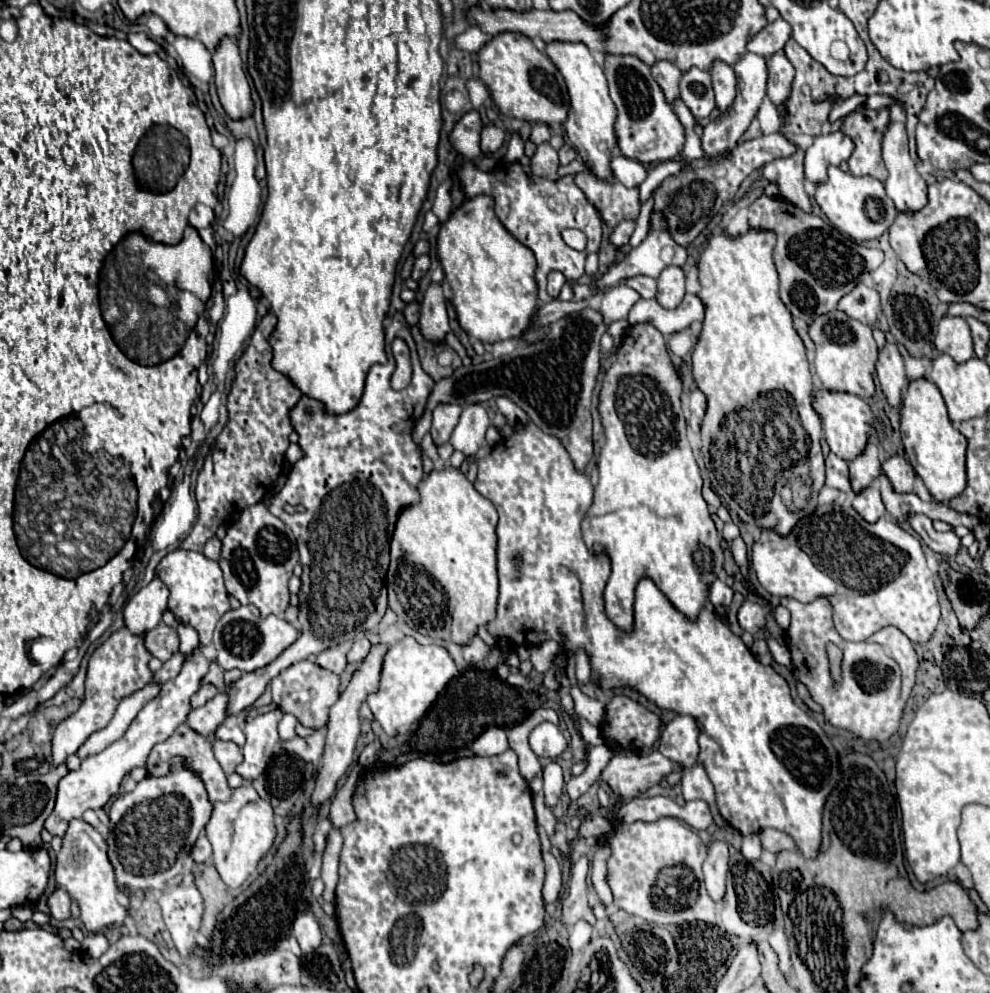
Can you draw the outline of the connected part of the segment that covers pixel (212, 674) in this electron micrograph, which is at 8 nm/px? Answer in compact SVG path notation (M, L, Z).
M212 662L212 664L210 664L210 670L208 670L208 674L204 676L204 682L214 684L214 686L218 688L218 692L226 692L226 684L224 684L224 670L222 670L216 662Z

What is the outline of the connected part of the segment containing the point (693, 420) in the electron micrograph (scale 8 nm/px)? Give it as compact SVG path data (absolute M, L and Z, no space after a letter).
M696 388L692 390L690 394L690 428L698 434L700 432L700 426L702 426L702 418L704 418L706 412L706 396Z

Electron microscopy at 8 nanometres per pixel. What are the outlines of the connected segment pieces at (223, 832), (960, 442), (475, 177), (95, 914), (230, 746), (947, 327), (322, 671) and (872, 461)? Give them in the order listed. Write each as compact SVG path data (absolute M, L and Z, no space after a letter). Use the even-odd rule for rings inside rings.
M252 784L234 790L228 802L216 802L212 818L206 826L206 836L214 848L214 864L228 888L240 888L256 870L258 862L270 852L276 838L274 812L268 800L260 798Z
M924 378L912 382L904 394L900 416L906 458L922 478L930 496L942 504L960 496L966 488L966 438L952 426L940 390Z
M466 160L466 162L462 162L458 180L460 180L460 186L462 186L466 198L474 198L478 194L486 194L486 196L494 198L498 220L518 242L522 242L524 246L528 246L534 252L537 262L536 282L538 282L539 304L552 301L549 294L546 294L546 276L552 270L562 272L568 282L574 282L584 276L584 260L586 260L588 252L600 250L602 222L600 222L596 208L590 202L586 204L586 194L574 184L574 174L568 174L562 180L552 182L552 180L534 176L530 172L530 168L522 166L520 162L506 164L502 168L485 172L476 168L474 162ZM564 228L582 230L588 236L588 252L576 252L576 250L568 248L560 238L560 232Z
M72 820L70 828L64 836L62 850L58 852L56 862L56 882L66 888L72 900L80 904L80 920L84 922L88 932L106 932L124 926L128 918L128 908L120 904L120 888L114 878L114 866L106 854L104 838L84 820Z
M214 738L212 748L214 748L216 760L220 762L220 766L226 774L232 774L236 770L236 766L242 762L242 752L234 742L224 742L224 740Z
M944 316L938 324L934 346L938 352L952 356L954 362L958 362L958 364L962 364L974 356L970 328L964 318Z
M310 660L296 662L290 668L282 670L276 678L272 678L270 686L272 686L272 702L282 712L296 716L302 726L314 728L314 730L318 730L326 724L328 708L340 696L340 676L334 672L326 672L326 668L322 668Z
M870 442L866 446L864 454L860 454L854 462L850 462L850 484L852 484L852 492L854 494L862 492L862 488L868 488L872 484L872 480L876 480L880 474L882 474L882 470L880 470L878 446L874 446Z

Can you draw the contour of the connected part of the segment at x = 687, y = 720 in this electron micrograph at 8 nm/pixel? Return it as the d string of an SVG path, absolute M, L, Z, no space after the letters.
M676 716L666 724L658 742L658 752L688 768L698 760L698 734L698 724L692 716Z

